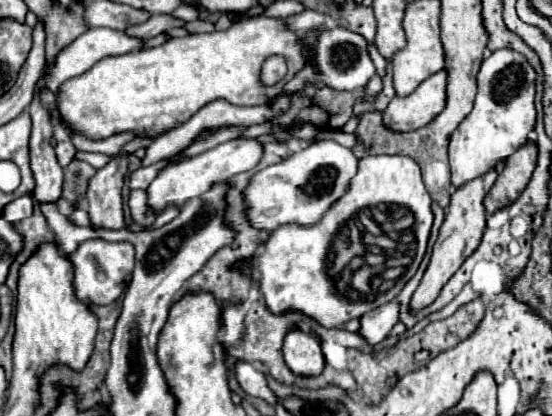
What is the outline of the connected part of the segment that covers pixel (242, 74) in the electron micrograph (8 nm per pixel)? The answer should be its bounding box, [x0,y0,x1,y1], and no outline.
[58,17,304,141]

